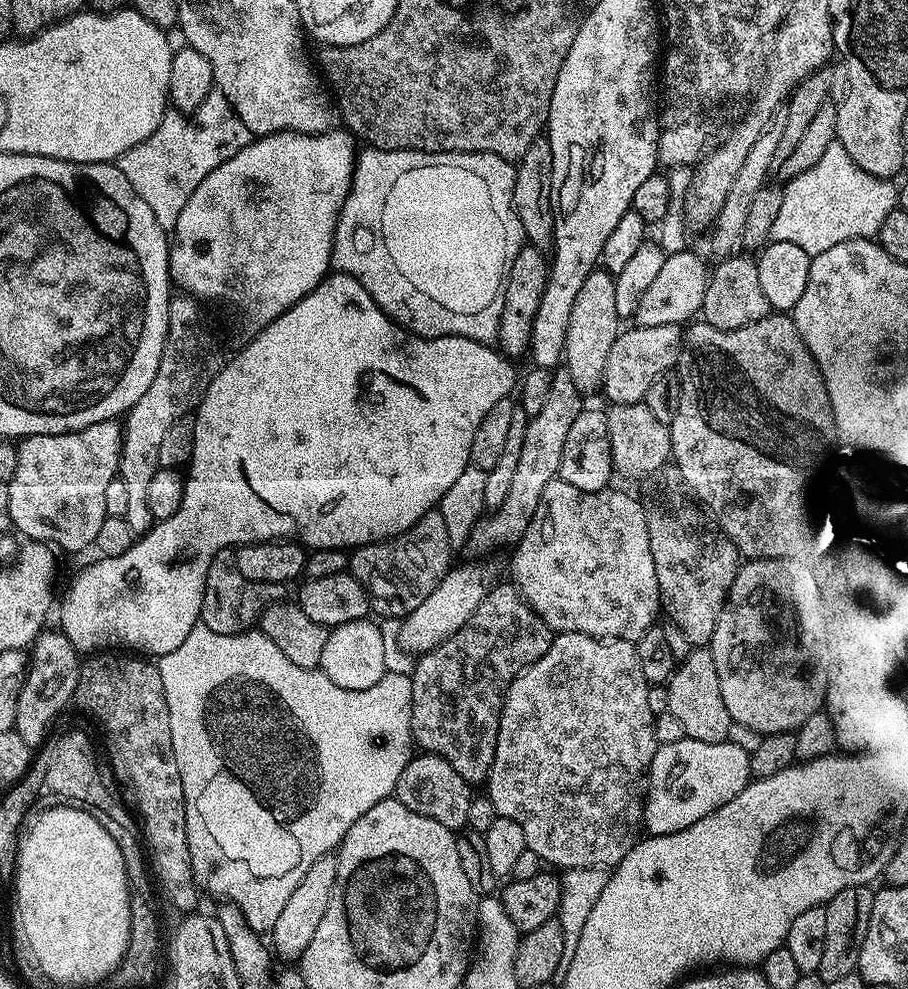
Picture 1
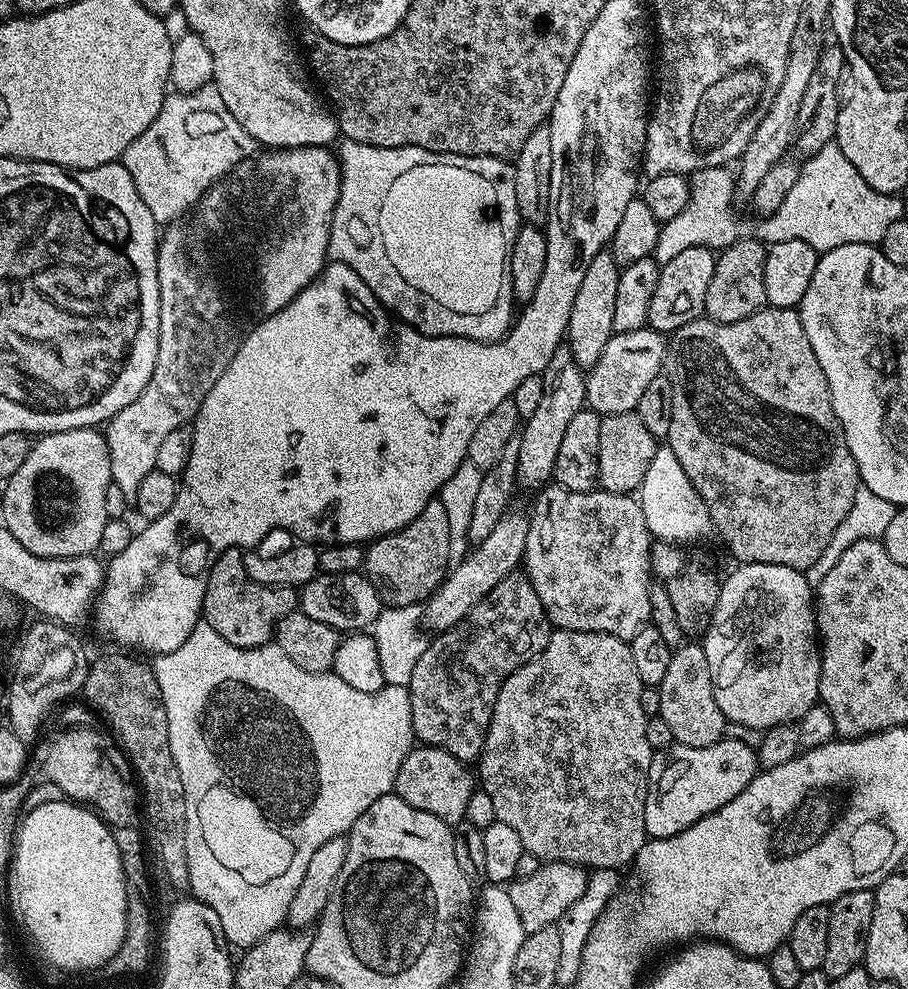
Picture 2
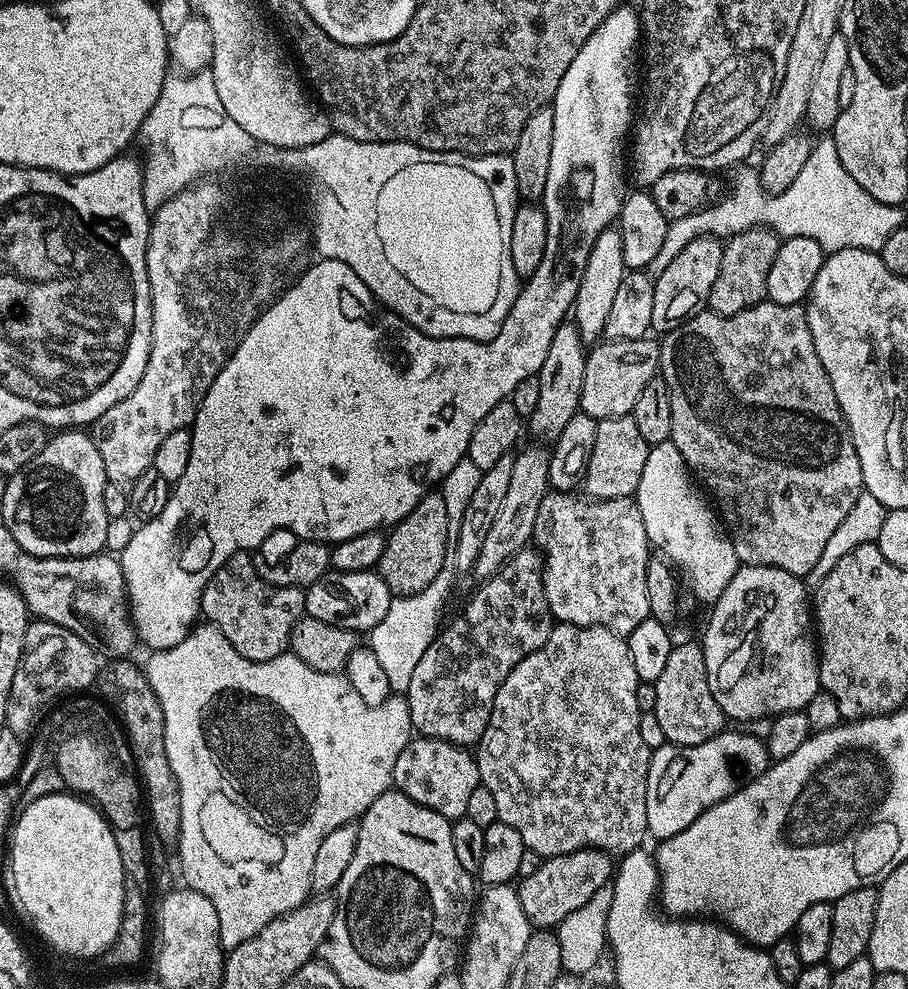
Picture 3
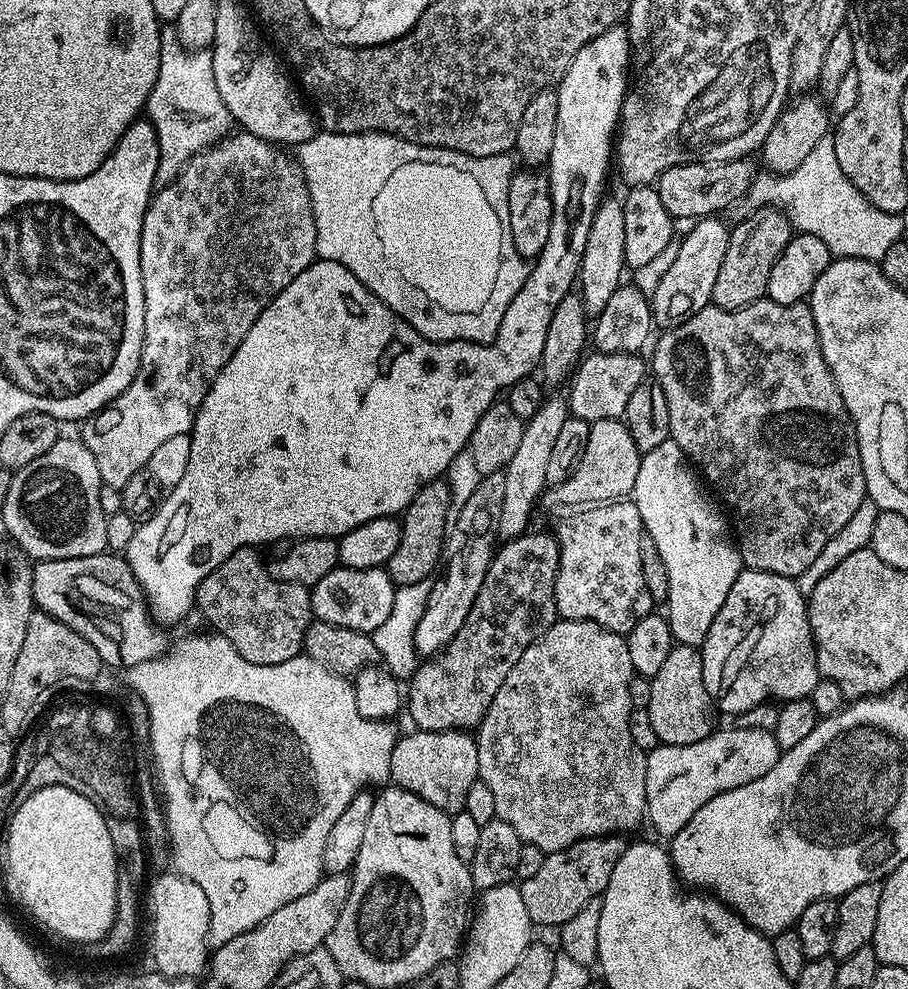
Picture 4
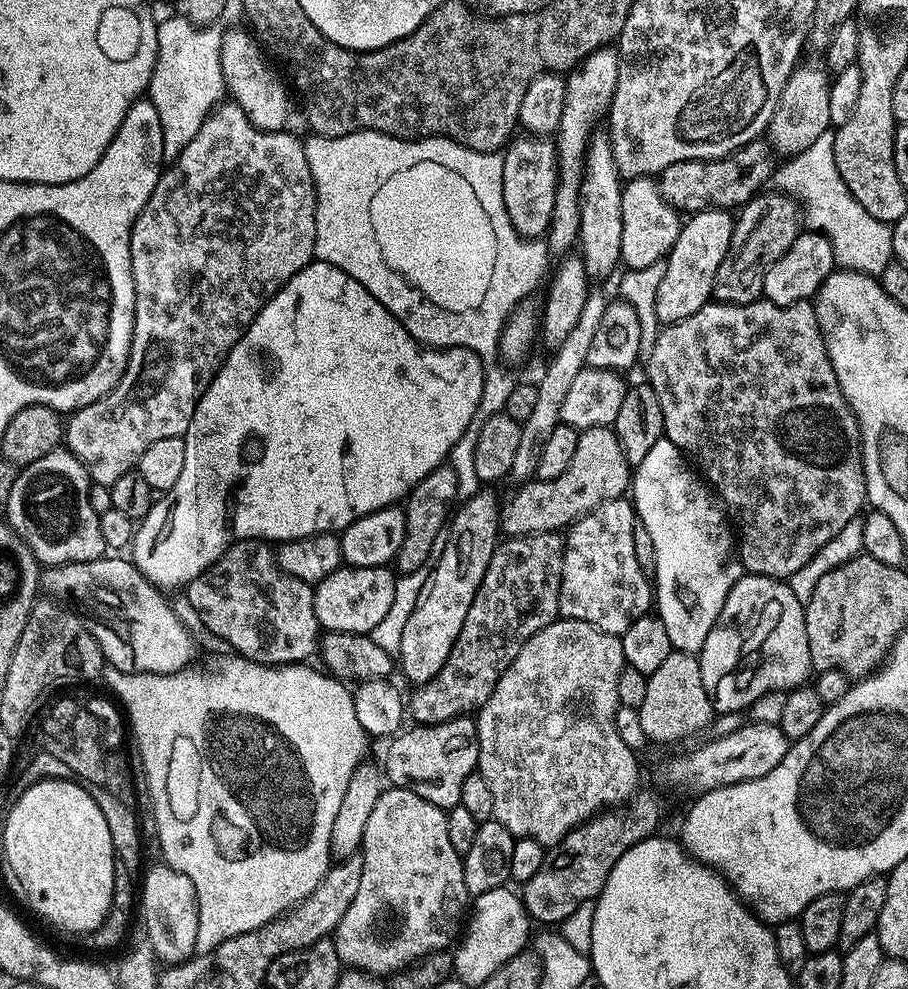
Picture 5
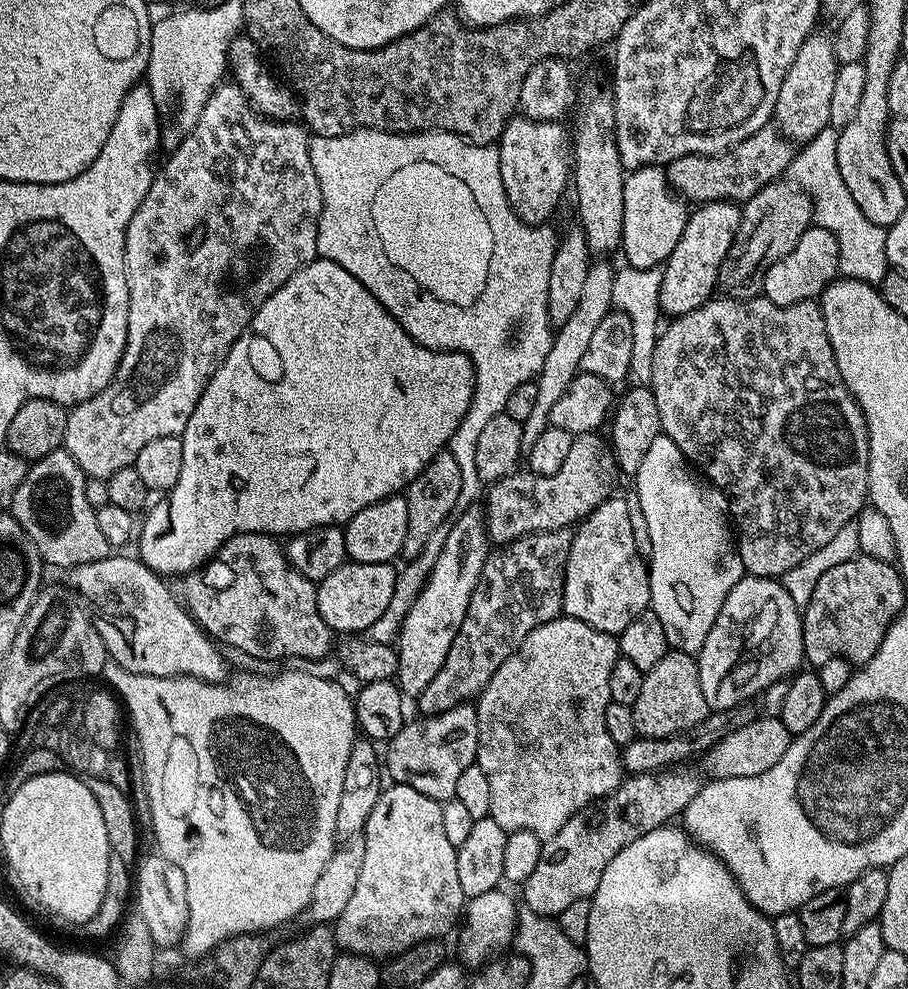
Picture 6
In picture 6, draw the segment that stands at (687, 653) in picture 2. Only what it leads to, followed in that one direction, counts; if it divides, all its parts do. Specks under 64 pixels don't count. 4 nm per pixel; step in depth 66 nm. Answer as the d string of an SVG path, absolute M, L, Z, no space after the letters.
M669 650L658 666L644 673L642 690L630 705L634 714L637 733L641 737L666 738L689 732L698 722L708 716L709 708L703 697L702 683L699 682L697 657L690 652Z

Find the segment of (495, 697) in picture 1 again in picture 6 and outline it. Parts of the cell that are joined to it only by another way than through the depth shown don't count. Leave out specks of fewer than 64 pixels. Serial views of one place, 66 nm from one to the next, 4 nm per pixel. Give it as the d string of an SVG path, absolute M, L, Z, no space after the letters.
M559 528L553 532L519 536L517 540L497 547L489 555L486 566L482 566L478 586L474 586L466 618L462 618L462 626L458 634L454 634L454 642L450 642L450 654L446 654L442 670L430 678L430 686L426 686L418 697L419 711L423 715L437 716L446 710L454 710L454 706L459 704L475 701L490 682L494 670L498 670L498 666L502 666L502 662L506 662L506 658L510 658L510 654L514 654L522 642L526 642L526 634L561 615L564 607L564 571L572 545L572 533L572 528Z

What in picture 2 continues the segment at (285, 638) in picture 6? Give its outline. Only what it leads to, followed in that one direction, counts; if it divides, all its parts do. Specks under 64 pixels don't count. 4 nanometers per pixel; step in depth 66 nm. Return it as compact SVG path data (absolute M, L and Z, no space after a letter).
M238 548L226 550L214 562L206 582L203 623L208 624L230 646L257 648L273 639L278 622L286 614L297 611L298 592L295 588L275 588L262 582L254 582L246 574L244 552Z

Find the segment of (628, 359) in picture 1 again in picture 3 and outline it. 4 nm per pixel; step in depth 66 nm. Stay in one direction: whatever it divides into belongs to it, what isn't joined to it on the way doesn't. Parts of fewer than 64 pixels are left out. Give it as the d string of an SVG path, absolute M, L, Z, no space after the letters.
M655 339L609 340L597 343L586 355L580 411L593 416L596 421L629 415L634 402L638 402L638 394L642 394L642 386L646 386L646 382L657 375L659 367L660 346Z

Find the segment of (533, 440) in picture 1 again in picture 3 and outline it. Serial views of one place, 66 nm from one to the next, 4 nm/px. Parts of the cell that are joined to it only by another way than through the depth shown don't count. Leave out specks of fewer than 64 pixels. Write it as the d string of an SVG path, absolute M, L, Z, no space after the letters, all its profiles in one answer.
M565 322L558 326L558 334L550 342L550 350L546 353L546 362L542 362L542 370L538 377L538 406L534 406L534 414L527 417L526 428L536 436L548 441L556 441L558 434L574 414L580 411L580 395L582 394L582 377L586 374L586 345L576 329L576 325Z

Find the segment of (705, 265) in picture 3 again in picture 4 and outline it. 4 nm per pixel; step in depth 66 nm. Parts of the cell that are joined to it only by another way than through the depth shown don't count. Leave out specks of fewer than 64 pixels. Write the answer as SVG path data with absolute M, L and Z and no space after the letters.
M706 216L703 220L695 221L685 240L678 243L678 255L674 257L674 263L670 270L658 282L658 290L650 294L652 301L652 319L655 327L667 330L686 322L698 310L709 307L712 304L712 291L714 281L718 278L718 269L722 267L722 258L726 254L728 245L729 225L724 225L723 219L716 216Z

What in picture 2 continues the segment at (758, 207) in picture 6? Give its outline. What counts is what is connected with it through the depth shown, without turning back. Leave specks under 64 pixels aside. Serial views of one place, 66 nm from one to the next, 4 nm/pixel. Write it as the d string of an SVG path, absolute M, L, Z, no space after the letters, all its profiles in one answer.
M741 238L716 256L714 278L710 278L710 286L706 286L704 316L707 319L723 324L742 322L742 318L750 318L759 308L768 304L764 277L767 253L768 248L761 241Z

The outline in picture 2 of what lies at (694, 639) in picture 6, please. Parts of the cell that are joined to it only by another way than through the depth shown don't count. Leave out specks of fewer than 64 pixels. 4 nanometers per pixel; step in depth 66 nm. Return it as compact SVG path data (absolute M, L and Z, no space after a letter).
M657 447L650 462L650 470L646 470L646 478L642 478L640 483L638 499L648 531L657 541L677 546L692 546L695 545L692 544L695 540L704 540L708 535L713 535L710 510L706 510L706 502L702 502L690 478L686 478L686 470L682 470L678 457L670 447Z

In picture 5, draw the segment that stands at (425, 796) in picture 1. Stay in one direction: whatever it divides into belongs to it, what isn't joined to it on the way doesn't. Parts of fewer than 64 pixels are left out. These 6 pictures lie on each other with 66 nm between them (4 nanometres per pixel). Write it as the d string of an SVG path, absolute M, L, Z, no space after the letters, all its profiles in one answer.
M459 716L441 724L421 724L391 737L392 745L382 759L391 787L405 788L442 809L459 808L462 785L480 763L480 743L472 716Z

